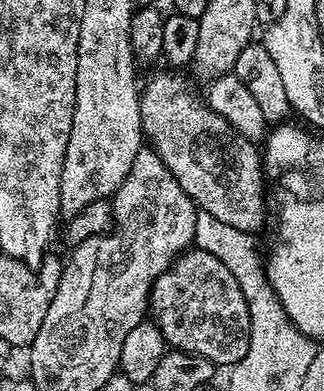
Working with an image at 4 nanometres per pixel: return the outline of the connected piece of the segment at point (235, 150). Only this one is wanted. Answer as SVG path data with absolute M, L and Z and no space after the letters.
M167 70L168 72L156 72L148 81L143 81L142 91L140 94L140 126L145 137L152 139L150 144L151 151L158 154L158 158L166 166L166 170L170 170L170 174L174 174L174 178L178 182L178 186L182 186L182 190L192 199L192 203L197 209L211 217L218 218L221 222L226 222L235 229L249 232L259 233L259 228L264 224L264 184L266 185L266 177L264 175L264 162L262 152L253 141L242 138L242 134L238 134L238 130L234 130L234 126L230 126L230 122L226 122L226 118L222 118L222 114L214 114L214 110L203 99L200 100L192 93L192 84L186 77L180 76L179 71Z

